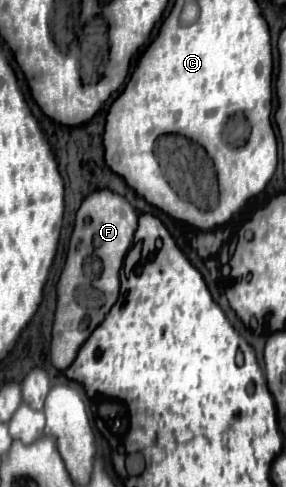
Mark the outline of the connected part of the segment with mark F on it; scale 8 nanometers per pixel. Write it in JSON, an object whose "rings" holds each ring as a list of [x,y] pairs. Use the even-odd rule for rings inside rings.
{"rings":[[[108,188],[90,192],[76,214],[78,220],[74,222],[66,264],[56,288],[58,304],[52,328],[50,356],[54,368],[58,370],[66,370],[74,362],[78,348],[92,334],[92,330],[106,318],[106,314],[118,300],[120,294],[118,272],[138,226],[138,212],[130,206],[130,202],[124,196]],[[90,296],[96,296],[96,302],[92,302]]]}

